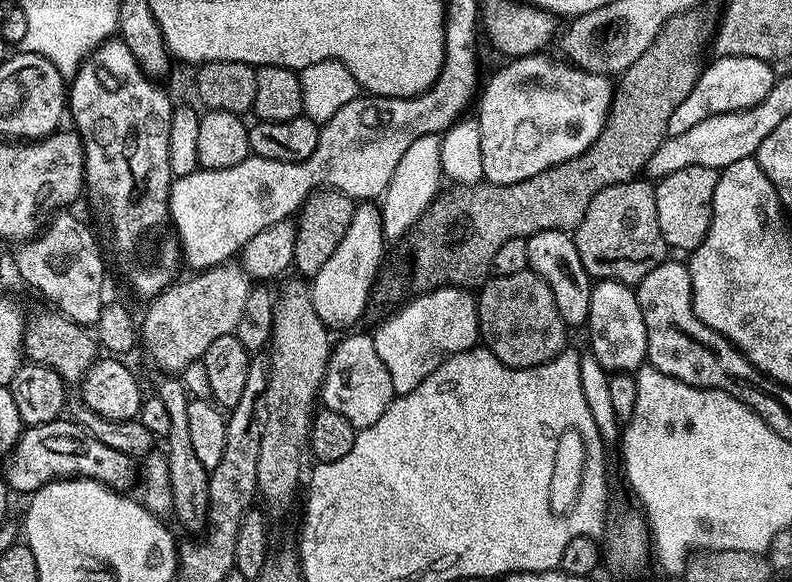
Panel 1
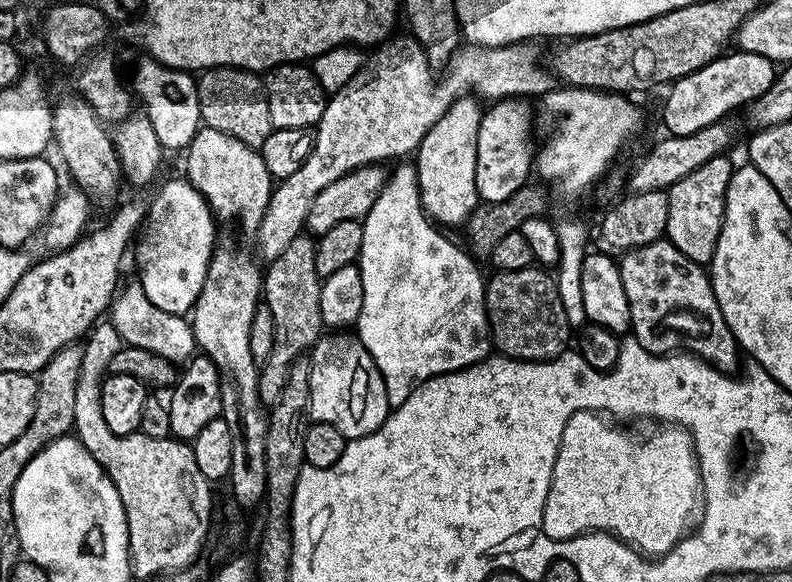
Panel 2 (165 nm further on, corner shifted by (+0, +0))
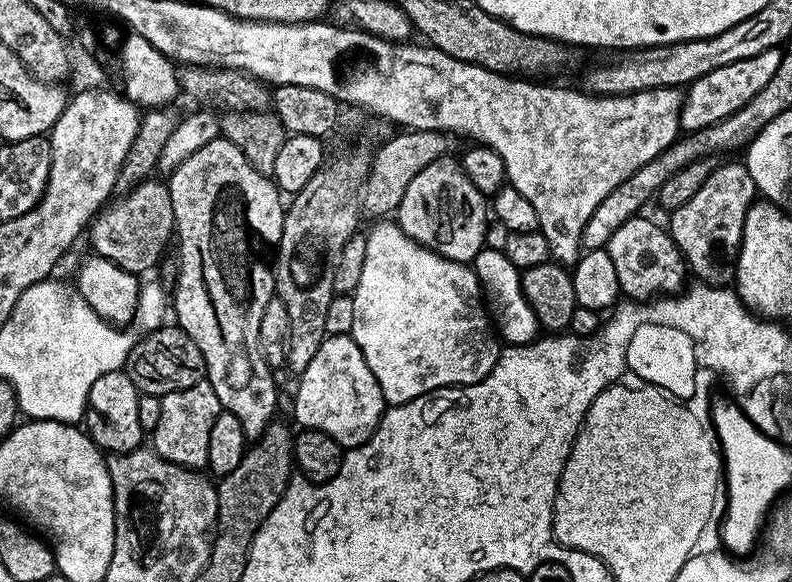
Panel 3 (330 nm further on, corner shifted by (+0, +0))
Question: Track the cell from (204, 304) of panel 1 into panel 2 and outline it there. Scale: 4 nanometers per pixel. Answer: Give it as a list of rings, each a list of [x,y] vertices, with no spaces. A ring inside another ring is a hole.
[[[408,34],[398,36],[389,39],[386,46],[377,47],[373,51],[376,53],[365,59],[362,70],[358,70],[358,74],[350,78],[350,82],[346,82],[342,90],[328,96],[326,110],[314,129],[310,158],[306,158],[306,162],[302,162],[302,166],[298,166],[298,170],[294,170],[290,178],[279,181],[273,187],[266,214],[262,218],[262,226],[258,226],[256,246],[261,261],[270,262],[278,258],[278,254],[282,254],[282,250],[286,250],[286,246],[290,246],[294,238],[302,235],[308,222],[310,205],[325,186],[330,186],[330,182],[338,182],[342,174],[364,164],[380,164],[384,160],[396,162],[401,158],[411,157],[419,148],[422,138],[426,138],[426,134],[434,126],[434,122],[438,122],[438,118],[442,118],[449,106],[460,97],[475,94],[485,101],[488,99],[488,102],[495,102],[509,98],[533,98],[532,96],[543,98],[546,93],[553,91],[554,77],[545,61],[544,64],[540,61],[540,52],[535,48],[535,43],[507,44],[501,48],[461,46],[446,65],[448,73],[440,81],[436,81],[432,77],[433,65],[429,64],[428,55],[424,53],[420,43]]]

